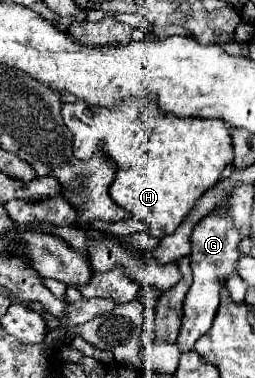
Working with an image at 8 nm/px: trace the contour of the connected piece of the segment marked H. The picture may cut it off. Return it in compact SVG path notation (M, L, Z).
M155 97L145 99L127 99L123 107L105 109L97 105L89 105L85 101L73 101L63 105L63 121L67 129L73 135L73 155L79 155L79 159L91 159L95 153L103 153L107 159L111 159L117 167L117 175L110 186L111 199L125 211L131 213L129 219L117 221L117 223L105 223L105 221L89 221L87 225L99 231L105 231L109 235L129 235L137 231L149 231L153 237L161 239L165 235L171 235L181 221L187 217L187 213L193 209L195 201L211 189L223 169L233 161L233 143L229 129L221 119L179 119L171 113L159 111Z

